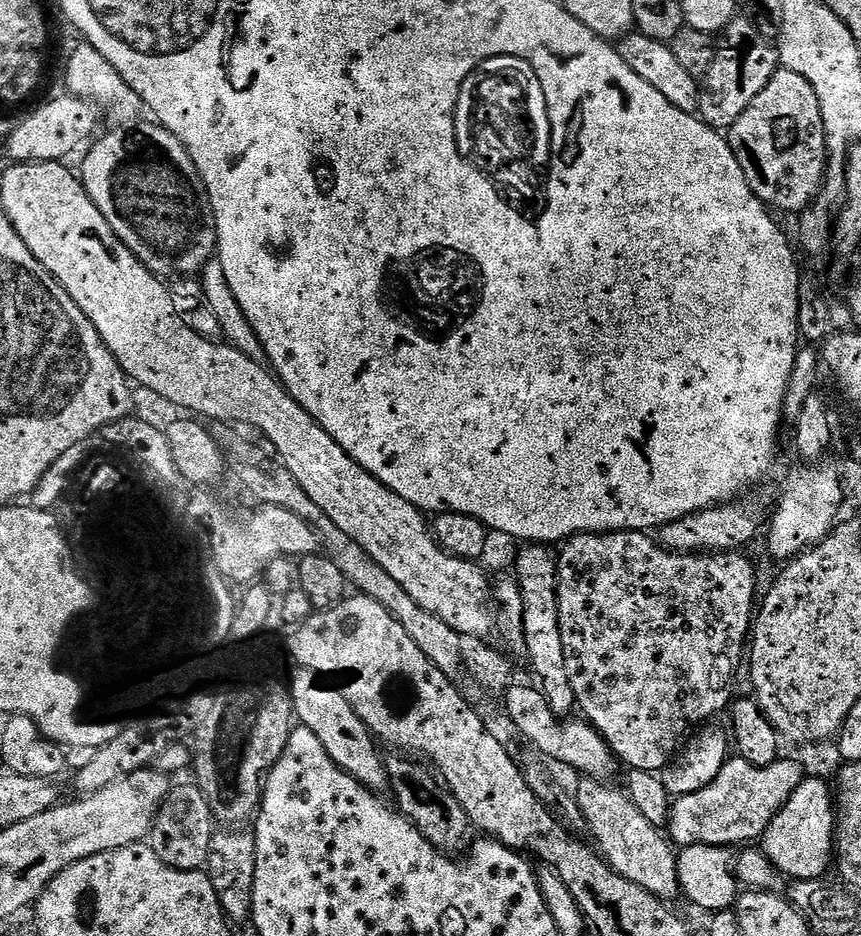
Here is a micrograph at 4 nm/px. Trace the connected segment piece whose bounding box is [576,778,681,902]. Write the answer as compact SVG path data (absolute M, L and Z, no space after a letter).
M584 778L581 781L581 784L576 788L576 804L580 807L580 812L584 815L584 820L588 823L593 838L596 839L594 841L595 847L600 855L607 860L608 865L618 874L622 874L622 878L642 886L660 900L668 902L671 901L671 896L679 897L681 890L678 870L676 869L677 853L674 851L673 845L666 839L665 833L663 836L657 825L642 818L642 810L638 810L638 806L634 806L632 797L628 795L627 791L620 789L619 792L616 788L607 788L602 782L603 779L600 778Z

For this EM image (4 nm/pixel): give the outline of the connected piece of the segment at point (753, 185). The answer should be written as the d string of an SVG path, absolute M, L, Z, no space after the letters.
M780 66L765 88L754 96L745 106L744 113L733 122L732 129L726 132L728 145L732 147L738 166L742 166L742 174L746 174L746 182L750 182L750 190L754 190L763 204L777 213L800 214L813 205L825 182L827 142L818 95L810 82L802 78L802 74L794 74Z

